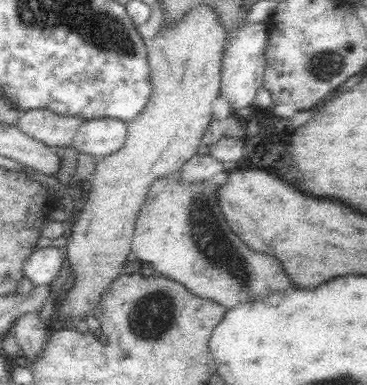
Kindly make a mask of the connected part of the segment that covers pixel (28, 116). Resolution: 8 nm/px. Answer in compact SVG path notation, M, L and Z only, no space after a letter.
M31 108L23 111L17 126L27 136L47 146L69 147L77 129L86 121L83 115L67 115L47 108Z

